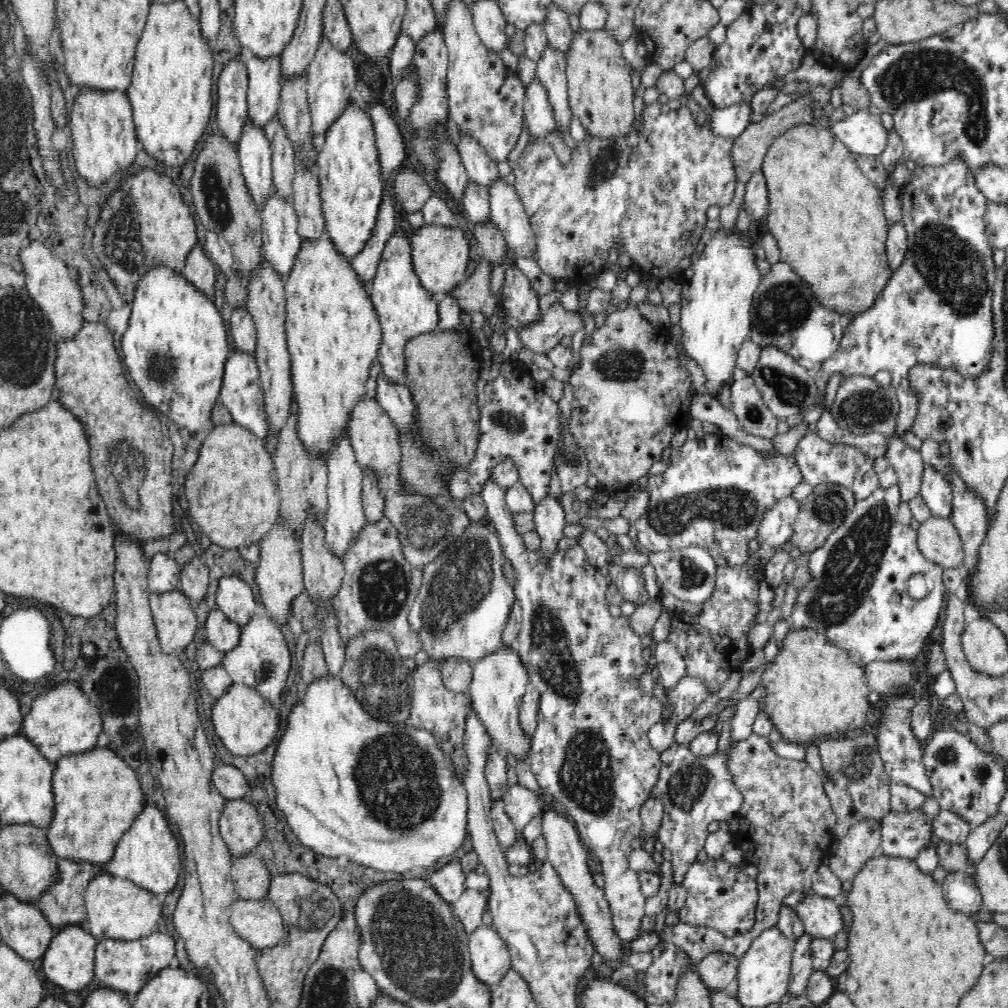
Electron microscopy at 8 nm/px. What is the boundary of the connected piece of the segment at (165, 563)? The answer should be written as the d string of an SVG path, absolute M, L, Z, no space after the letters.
M156 553L148 562L148 593L164 593L178 590L182 564L166 553Z

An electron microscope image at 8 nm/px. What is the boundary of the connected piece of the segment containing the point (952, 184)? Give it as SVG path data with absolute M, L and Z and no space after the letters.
M953 160L947 162L943 165L918 165L916 170L912 172L912 179L908 186L900 188L900 201L902 202L902 218L904 226L907 230L907 252L902 262L902 265L896 268L888 284L879 293L878 300L871 305L869 309L864 312L857 314L849 323L844 325L844 334L841 338L841 343L839 344L838 350L834 352L830 358L826 359L821 367L818 369L818 373L813 373L813 378L817 387L817 398L816 402L823 400L826 394L826 386L830 378L834 375L840 375L841 380L846 377L851 376L865 376L873 377L879 370L887 370L891 373L891 386L894 388L896 397L899 401L899 413L897 425L894 434L890 437L884 435L868 434L868 433L854 433L854 436L850 438L850 446L859 448L864 454L868 455L870 458L880 458L880 456L885 456L886 447L888 446L888 440L890 438L902 439L903 434L909 432L910 428L914 424L914 420L917 418L917 394L916 390L912 388L909 384L909 371L912 370L917 363L920 364L936 364L941 368L950 368L951 370L956 370L961 376L966 379L976 379L986 370L986 364L990 362L990 352L992 352L993 338L994 338L994 325L992 324L992 296L993 296L993 286L996 282L995 264L993 260L993 250L991 248L990 242L988 240L988 235L986 234L984 215L986 212L987 198L982 195L980 189L977 188L976 177L973 172L968 168L962 161Z

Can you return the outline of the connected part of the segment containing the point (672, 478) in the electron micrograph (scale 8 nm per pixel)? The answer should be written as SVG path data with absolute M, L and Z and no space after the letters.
M724 434L701 436L672 448L664 472L648 475L645 489L650 493L650 502L646 512L632 524L638 529L639 543L649 552L696 546L705 548L718 567L740 566L748 559L748 544L757 538L765 512L777 500L790 496L793 488L802 481L802 473L793 454L778 453L767 458L763 451L740 444Z

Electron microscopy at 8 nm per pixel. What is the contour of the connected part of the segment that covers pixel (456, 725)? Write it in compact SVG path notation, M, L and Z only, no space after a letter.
M428 661L417 666L413 673L411 689L410 714L405 723L411 727L430 731L438 741L439 748L454 763L456 774L464 779L468 755L463 746L463 737L465 736L466 716L472 710L470 695L448 690L443 683L441 665L436 661Z

